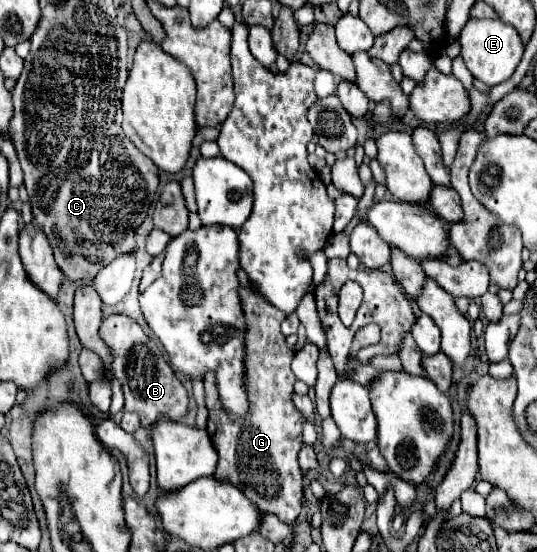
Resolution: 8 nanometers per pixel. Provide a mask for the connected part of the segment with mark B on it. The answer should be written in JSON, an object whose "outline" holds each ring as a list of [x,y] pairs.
{"outline":[[[125,314],[107,316],[101,324],[101,338],[113,350],[113,374],[123,384],[125,410],[137,412],[141,418],[141,426],[149,428],[159,414],[165,414],[171,420],[181,420],[187,414],[187,390],[159,352],[157,342],[151,340],[133,318]]]}

